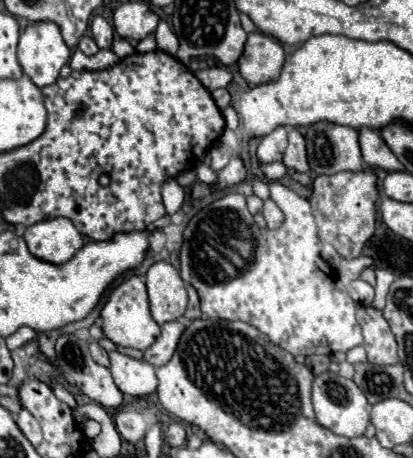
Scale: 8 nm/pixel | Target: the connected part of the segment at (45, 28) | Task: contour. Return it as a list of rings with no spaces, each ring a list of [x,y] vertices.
[[[36,21],[36,23],[28,23],[22,33],[20,33],[20,41],[18,41],[18,61],[24,69],[24,73],[38,85],[38,87],[46,87],[52,85],[58,75],[60,69],[70,61],[70,47],[64,43],[60,27],[52,21]]]

